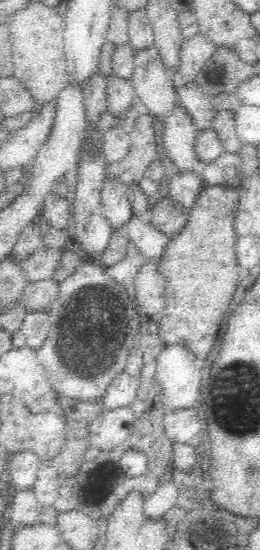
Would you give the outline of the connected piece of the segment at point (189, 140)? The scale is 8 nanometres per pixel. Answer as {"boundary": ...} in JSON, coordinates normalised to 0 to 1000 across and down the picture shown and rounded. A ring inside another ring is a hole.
{"boundary":[[[681,193],[642,216],[627,245],[627,278],[654,289],[658,309],[685,315],[754,307],[769,300],[769,285],[758,285],[762,278],[750,275],[750,253],[765,238],[735,224],[727,207],[696,195]]]}

